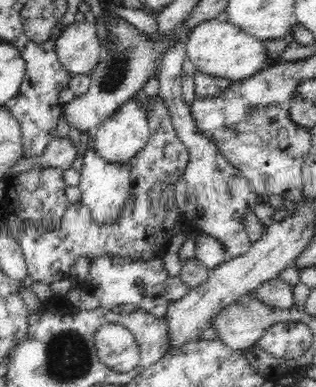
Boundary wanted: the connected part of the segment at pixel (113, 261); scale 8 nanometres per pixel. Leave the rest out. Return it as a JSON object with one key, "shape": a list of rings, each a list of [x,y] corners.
{"shape":[[[97,256],[90,262],[89,274],[80,285],[84,294],[99,299],[100,307],[107,311],[119,304],[133,304],[135,308],[148,311],[155,317],[166,317],[172,303],[166,296],[166,280],[169,273],[165,269],[163,259],[125,260],[120,256]]]}

